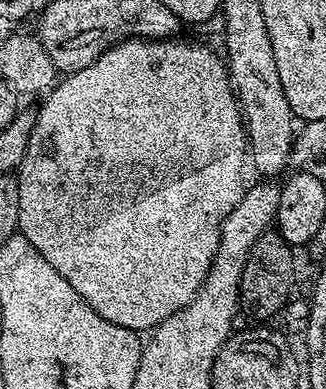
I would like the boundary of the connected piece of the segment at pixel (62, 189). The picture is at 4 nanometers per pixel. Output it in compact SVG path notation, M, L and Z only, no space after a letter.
M183 37L170 39L125 39L110 47L93 65L72 75L63 75L42 100L43 108L38 108L35 127L25 149L25 157L18 169L19 196L21 197L21 217L19 231L81 293L81 297L105 321L121 325L136 333L147 333L166 321L177 309L189 303L203 288L205 277L213 265L217 245L221 237L221 227L225 217L241 201L245 190L243 183L243 162L248 162L248 137L244 126L244 115L240 108L239 96L231 85L231 77L226 62L215 51L202 47L199 43L186 43Z

